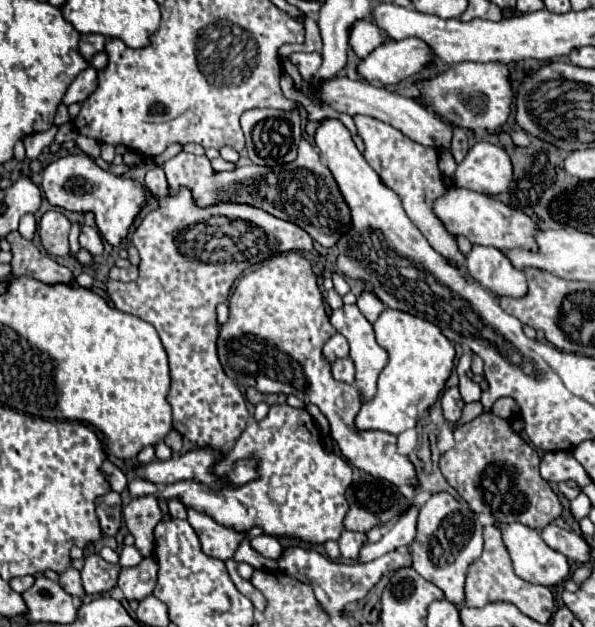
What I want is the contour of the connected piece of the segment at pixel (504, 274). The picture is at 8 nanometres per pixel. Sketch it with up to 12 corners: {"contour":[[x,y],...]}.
{"contour":[[474,245],[468,273],[496,297],[524,297],[526,277],[496,247]]}

